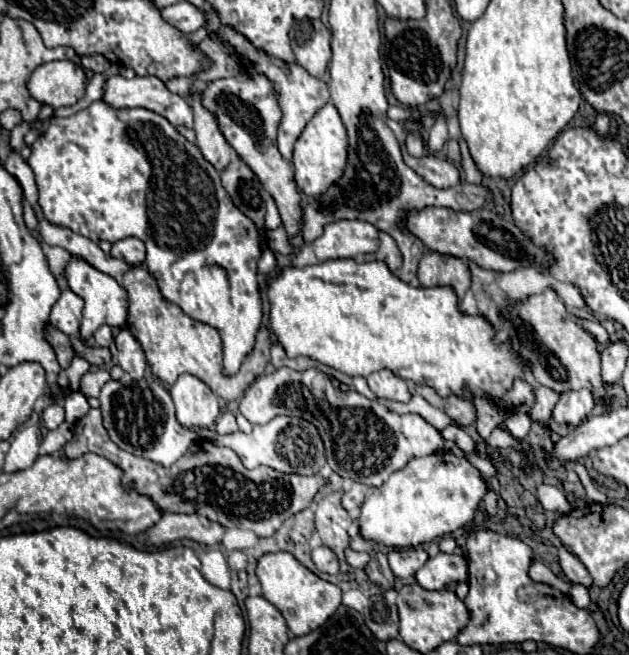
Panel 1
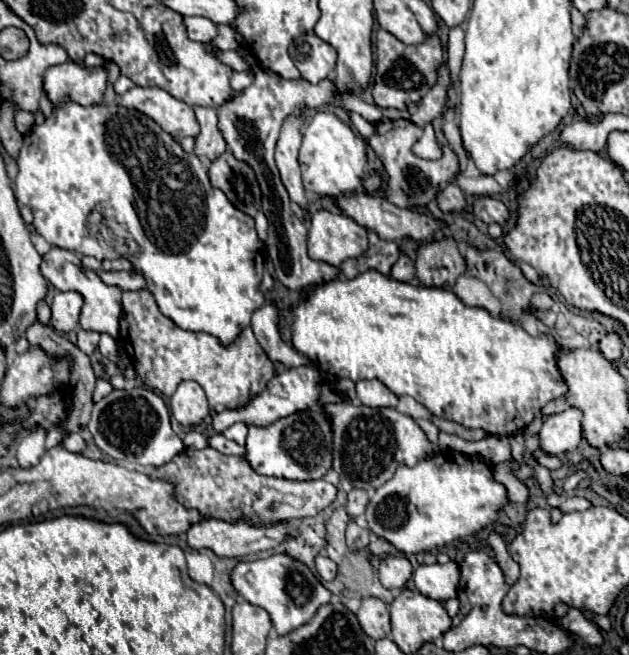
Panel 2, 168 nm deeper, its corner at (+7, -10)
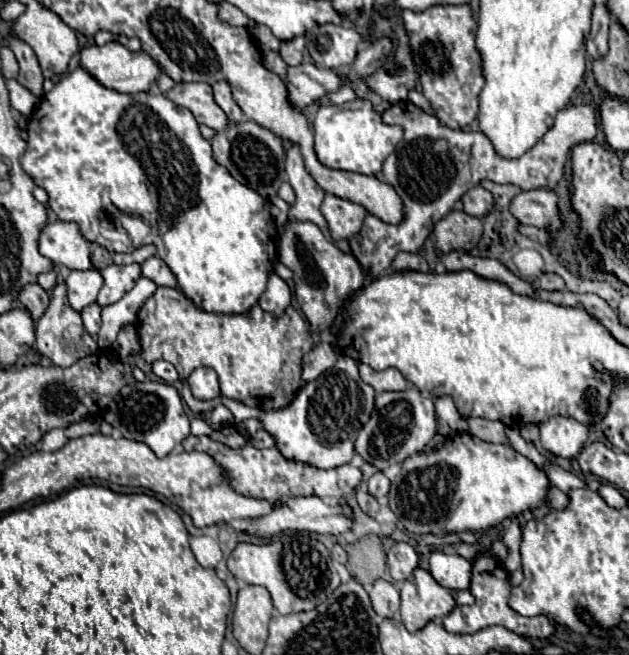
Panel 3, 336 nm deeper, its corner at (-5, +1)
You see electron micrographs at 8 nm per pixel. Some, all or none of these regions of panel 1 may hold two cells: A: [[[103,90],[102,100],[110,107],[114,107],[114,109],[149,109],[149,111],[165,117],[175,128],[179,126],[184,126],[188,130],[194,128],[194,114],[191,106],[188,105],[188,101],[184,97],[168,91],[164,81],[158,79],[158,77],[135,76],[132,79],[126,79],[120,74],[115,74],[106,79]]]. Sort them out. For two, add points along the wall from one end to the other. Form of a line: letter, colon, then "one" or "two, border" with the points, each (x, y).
A: one

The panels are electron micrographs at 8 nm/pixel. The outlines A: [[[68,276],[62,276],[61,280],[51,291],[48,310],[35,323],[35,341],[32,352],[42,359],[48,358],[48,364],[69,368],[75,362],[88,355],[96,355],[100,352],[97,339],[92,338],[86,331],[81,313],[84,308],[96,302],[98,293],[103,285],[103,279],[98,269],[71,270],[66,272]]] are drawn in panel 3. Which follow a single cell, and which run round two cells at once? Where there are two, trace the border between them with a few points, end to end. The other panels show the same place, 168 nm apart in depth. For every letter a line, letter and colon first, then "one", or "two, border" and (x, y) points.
A: two, border (61, 278), (66, 288), (67, 301), (80, 313)

